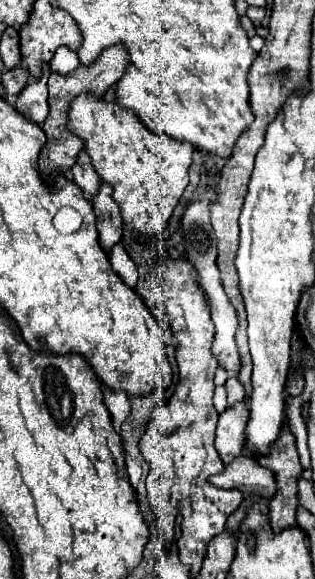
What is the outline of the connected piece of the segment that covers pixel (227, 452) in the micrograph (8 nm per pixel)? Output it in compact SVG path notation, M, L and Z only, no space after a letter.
M235 403L233 407L227 407L219 415L215 449L225 465L229 465L237 455L241 455L243 431L245 431L247 419L249 419L249 409L245 403Z

